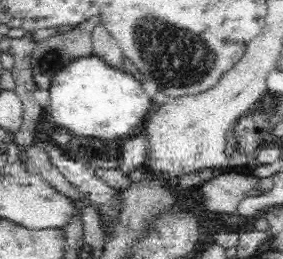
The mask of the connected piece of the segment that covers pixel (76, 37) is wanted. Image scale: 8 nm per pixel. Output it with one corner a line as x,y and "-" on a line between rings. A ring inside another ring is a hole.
99,16
82,22
77,27
39,40
31,56
32,77
40,90
49,90
51,80
62,68
76,59
93,54
91,34
100,24

